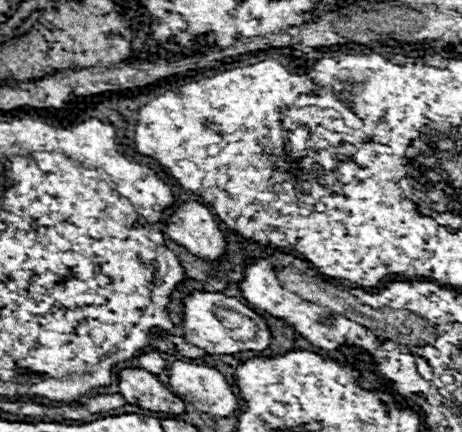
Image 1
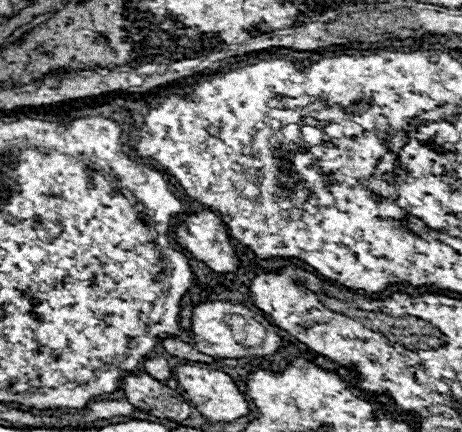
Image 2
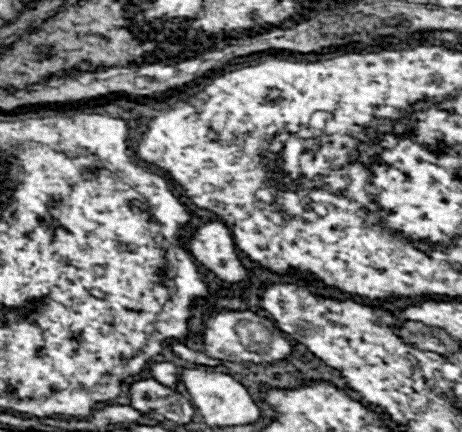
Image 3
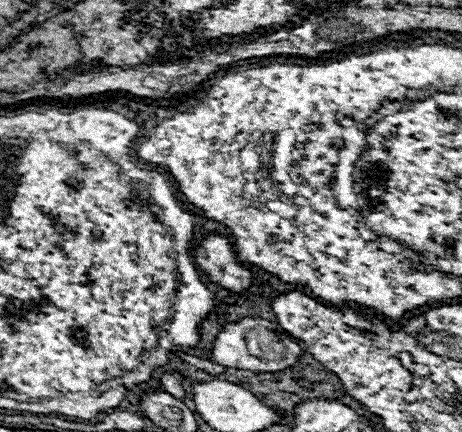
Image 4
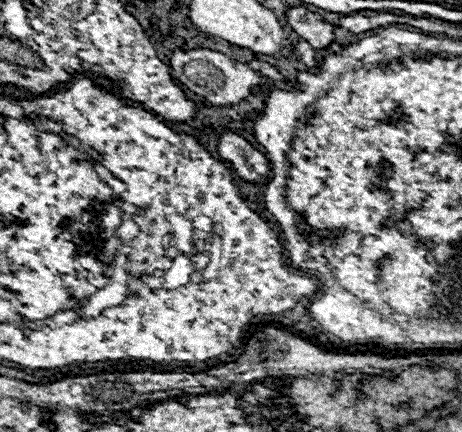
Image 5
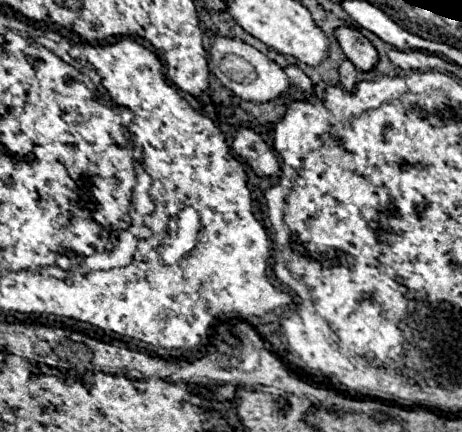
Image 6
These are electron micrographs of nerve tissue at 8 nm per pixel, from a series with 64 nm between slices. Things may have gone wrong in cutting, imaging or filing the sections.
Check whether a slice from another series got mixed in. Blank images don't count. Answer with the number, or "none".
none

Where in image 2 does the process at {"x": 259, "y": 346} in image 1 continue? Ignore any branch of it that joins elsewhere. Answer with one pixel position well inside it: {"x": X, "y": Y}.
{"x": 212, "y": 336}

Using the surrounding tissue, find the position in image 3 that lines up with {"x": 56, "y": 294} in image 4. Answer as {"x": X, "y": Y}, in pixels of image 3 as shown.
{"x": 51, "y": 297}

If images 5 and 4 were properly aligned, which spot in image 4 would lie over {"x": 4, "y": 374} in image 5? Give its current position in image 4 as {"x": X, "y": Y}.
{"x": 436, "y": 31}

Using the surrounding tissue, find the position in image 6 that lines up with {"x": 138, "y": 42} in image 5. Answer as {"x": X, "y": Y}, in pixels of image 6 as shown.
{"x": 189, "y": 28}

